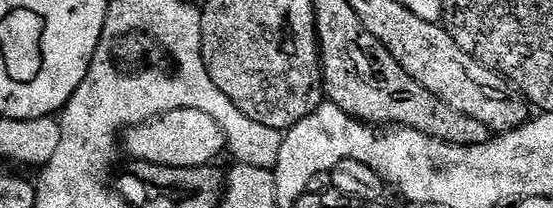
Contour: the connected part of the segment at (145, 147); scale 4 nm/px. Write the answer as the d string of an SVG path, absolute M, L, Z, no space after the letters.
M177 109L130 126L124 133L124 149L131 153L133 160L156 163L160 167L200 167L217 162L218 152L224 149L224 138L212 115Z

